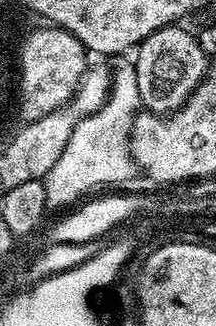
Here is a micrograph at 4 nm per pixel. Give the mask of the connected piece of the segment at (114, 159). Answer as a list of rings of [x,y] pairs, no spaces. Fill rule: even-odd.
[[[101,117],[81,119],[67,141],[67,149],[59,153],[59,161],[55,161],[55,165],[51,165],[51,169],[45,174],[43,182],[47,193],[47,208],[76,204],[81,199],[80,195],[88,196],[93,193],[88,191],[93,191],[96,187],[109,187],[112,183],[130,182],[128,190],[140,192],[140,181],[133,179],[136,175],[139,175],[139,168],[129,153],[128,134],[124,130],[116,131],[111,124],[104,123]]]

